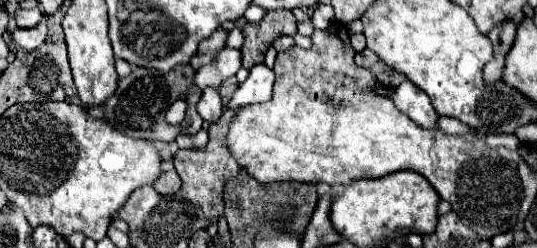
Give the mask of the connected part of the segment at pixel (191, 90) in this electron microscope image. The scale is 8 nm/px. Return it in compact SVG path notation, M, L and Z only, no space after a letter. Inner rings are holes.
M178 64L170 72L156 72L148 68L134 68L130 76L120 78L118 90L114 96L106 100L106 120L120 130L122 134L138 140L162 140L172 142L178 134L196 134L202 128L202 120L196 112L196 102L200 100L200 92L192 86L194 68L190 64ZM180 94L186 94L188 98L188 112L186 120L180 126L170 126L164 120L164 112L168 106L180 98Z

